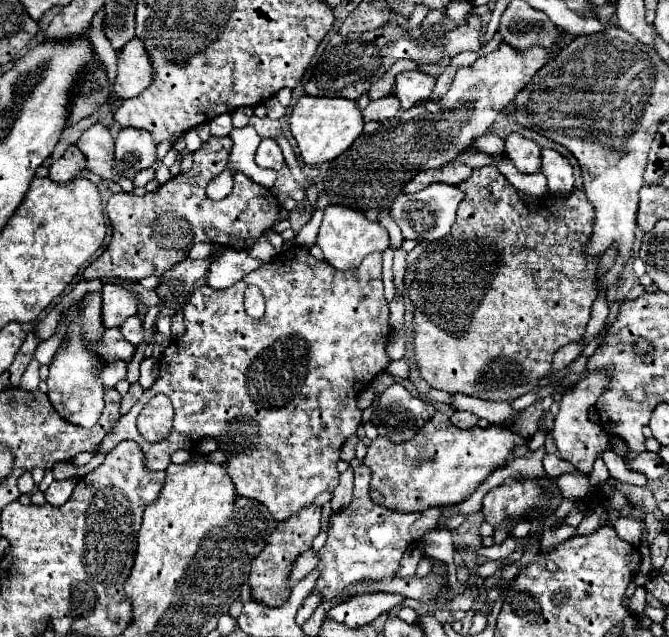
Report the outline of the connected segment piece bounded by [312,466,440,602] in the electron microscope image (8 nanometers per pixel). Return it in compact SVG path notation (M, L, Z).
M368 466L354 468L354 500L350 502L350 506L332 512L326 546L316 552L316 570L320 570L320 576L312 592L318 592L322 602L342 598L348 586L356 586L364 580L378 582L378 578L394 578L400 568L400 558L404 550L412 544L412 540L418 540L428 530L436 528L436 522L440 518L440 508L402 514L372 504L368 498L370 476L372 472Z

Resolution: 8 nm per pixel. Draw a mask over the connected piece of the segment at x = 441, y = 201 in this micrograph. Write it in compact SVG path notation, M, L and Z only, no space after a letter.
M438 182L438 184L426 186L420 192L414 192L414 194L402 192L400 196L396 196L392 202L392 208L390 208L390 216L400 226L406 240L416 240L416 242L428 240L428 242L432 242L432 240L444 238L450 232L454 218L456 218L456 208L458 208L462 198L464 198L464 194L458 188Z

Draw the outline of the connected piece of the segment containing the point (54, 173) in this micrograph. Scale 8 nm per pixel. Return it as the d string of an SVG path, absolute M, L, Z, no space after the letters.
M70 146L64 152L64 156L50 166L50 178L54 182L70 182L84 168L86 168L84 154L76 146Z

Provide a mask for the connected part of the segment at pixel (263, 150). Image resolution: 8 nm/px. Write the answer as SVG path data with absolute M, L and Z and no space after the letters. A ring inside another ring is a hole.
M262 138L258 152L256 152L256 164L262 168L274 168L280 170L284 164L282 150L274 138Z

